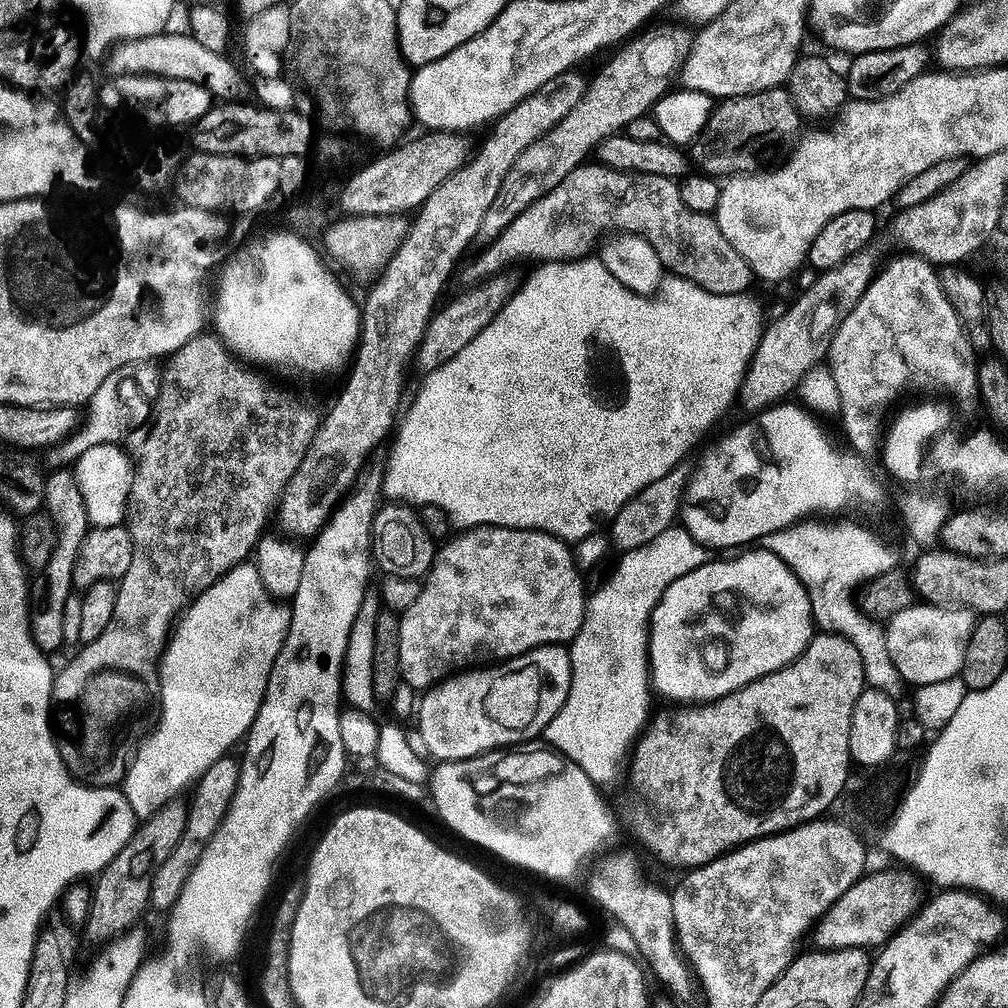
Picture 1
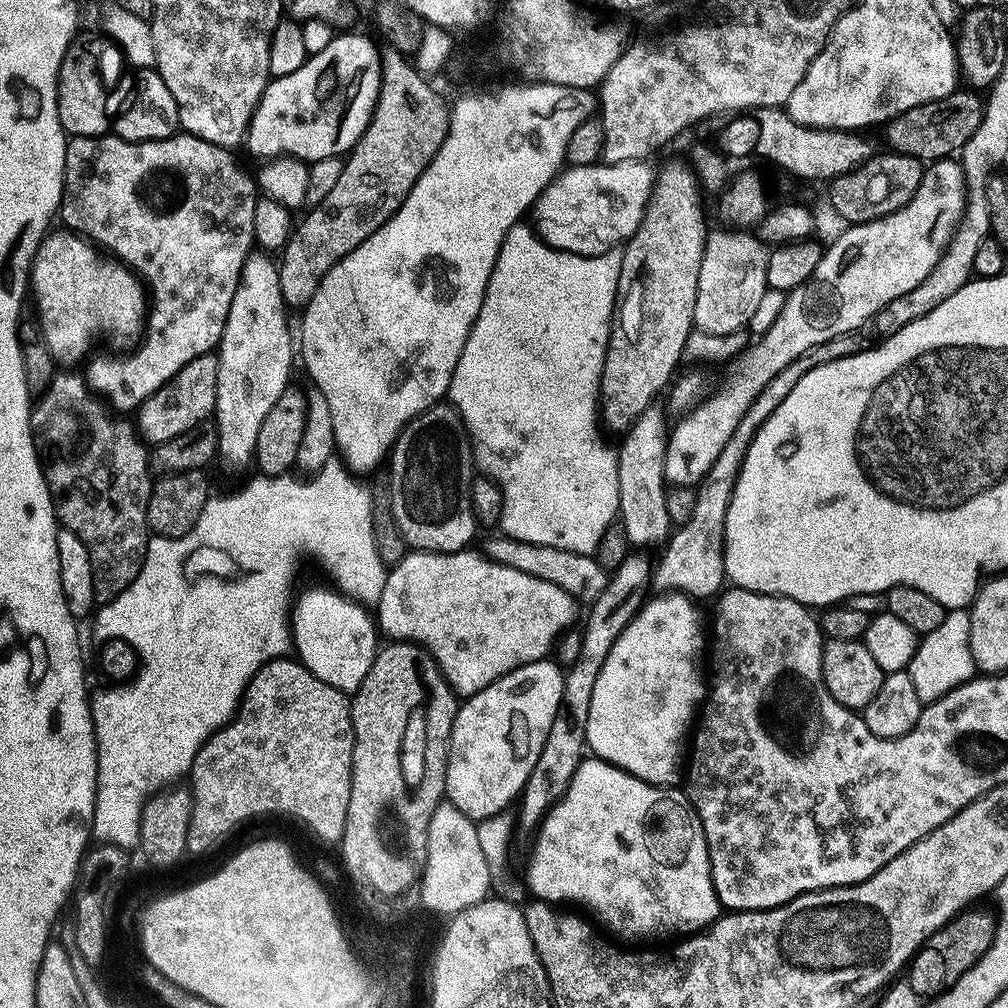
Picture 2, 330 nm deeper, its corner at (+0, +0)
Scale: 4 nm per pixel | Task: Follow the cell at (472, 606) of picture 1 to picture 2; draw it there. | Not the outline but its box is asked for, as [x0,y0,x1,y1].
[378,550,578,698]

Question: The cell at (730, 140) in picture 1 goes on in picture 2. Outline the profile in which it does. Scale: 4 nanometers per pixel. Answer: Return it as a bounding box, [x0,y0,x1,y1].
[887,90,985,162]

